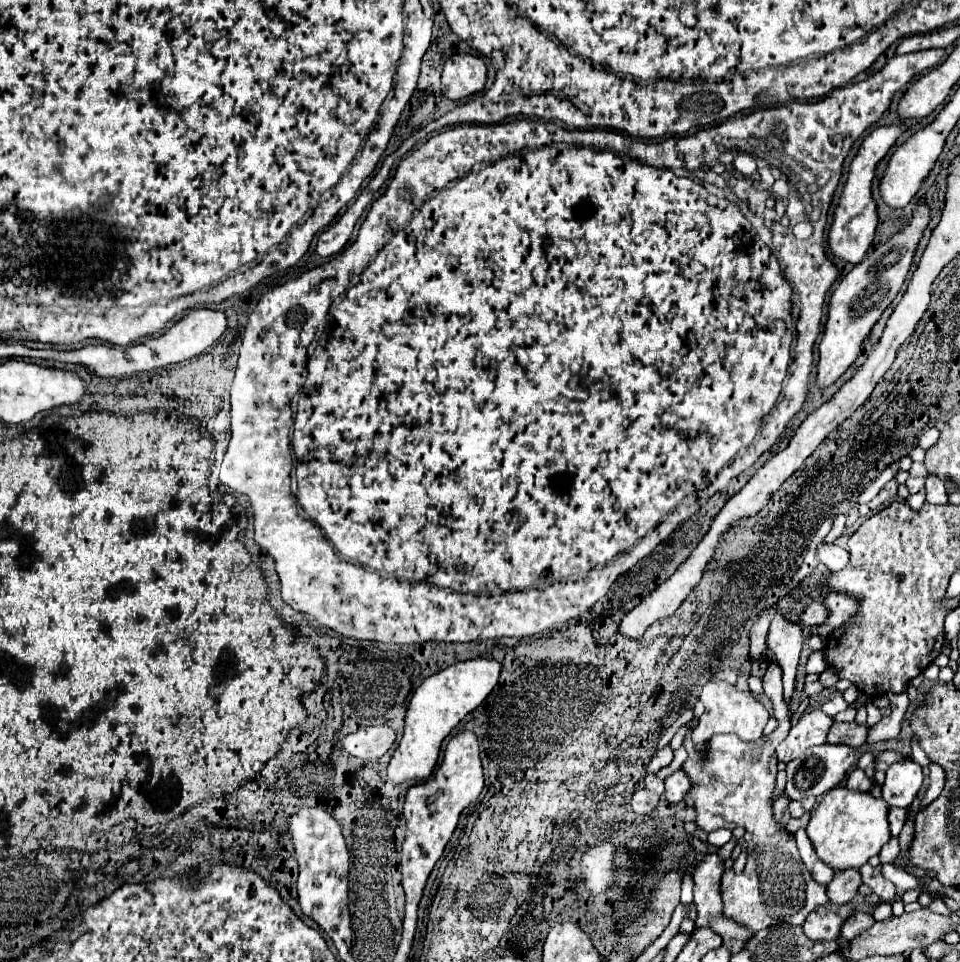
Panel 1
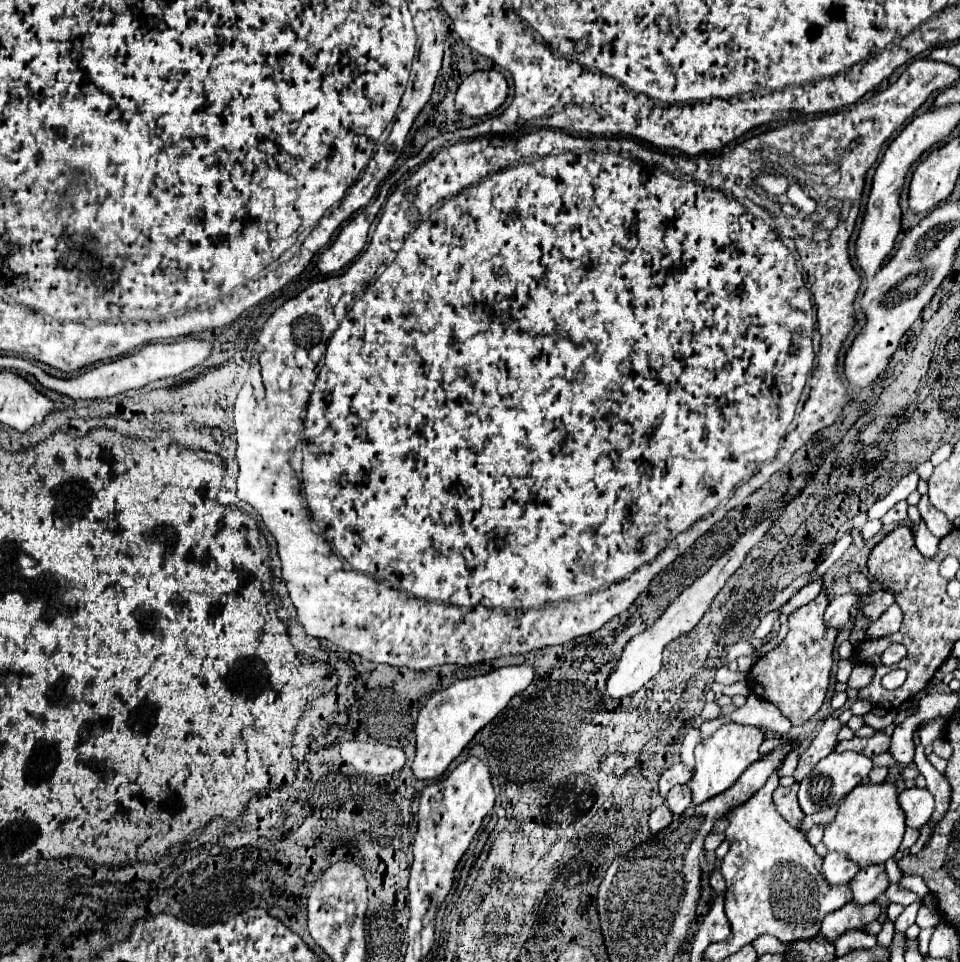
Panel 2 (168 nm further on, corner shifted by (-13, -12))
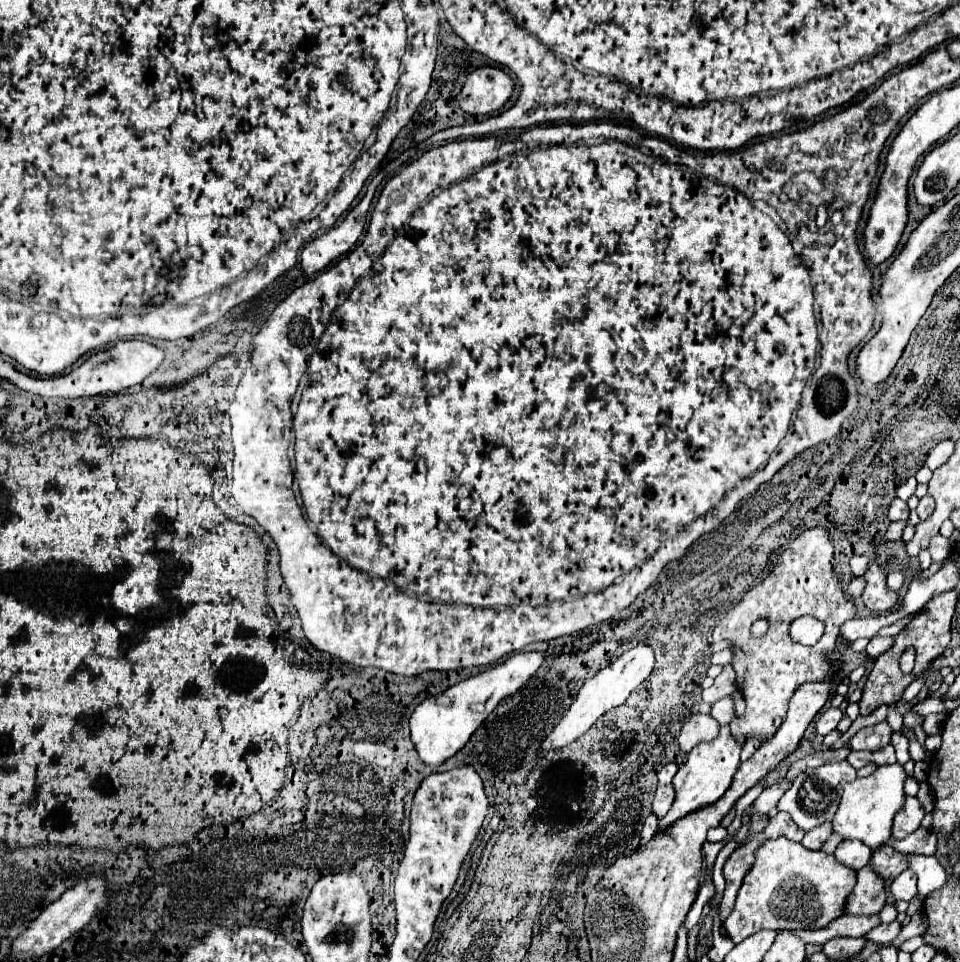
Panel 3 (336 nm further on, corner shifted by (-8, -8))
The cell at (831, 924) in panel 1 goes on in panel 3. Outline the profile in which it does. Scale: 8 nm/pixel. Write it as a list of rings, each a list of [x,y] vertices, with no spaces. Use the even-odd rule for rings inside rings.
[[[865,866],[857,872],[857,886],[849,894],[843,914],[879,914],[879,910],[885,906],[885,898],[885,882],[879,880],[879,876],[875,876],[875,872]]]

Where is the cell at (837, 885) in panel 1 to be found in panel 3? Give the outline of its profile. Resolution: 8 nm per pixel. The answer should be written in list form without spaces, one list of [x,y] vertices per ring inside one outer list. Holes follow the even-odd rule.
[[[887,846],[887,848],[877,848],[877,850],[871,854],[869,866],[871,866],[879,876],[883,876],[885,882],[889,882],[891,878],[895,878],[897,874],[901,874],[903,870],[907,870],[907,856],[895,852],[891,846]]]

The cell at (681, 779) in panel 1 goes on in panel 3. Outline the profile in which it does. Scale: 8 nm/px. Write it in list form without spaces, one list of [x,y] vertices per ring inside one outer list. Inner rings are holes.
[[[671,784],[657,788],[655,798],[653,798],[653,812],[657,814],[657,818],[663,818],[669,812],[673,800],[675,800],[675,790]]]

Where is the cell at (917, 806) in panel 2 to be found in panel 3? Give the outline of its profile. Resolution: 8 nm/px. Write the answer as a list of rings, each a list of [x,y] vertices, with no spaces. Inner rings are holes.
[[[907,796],[903,810],[893,820],[893,840],[915,832],[921,824],[923,816],[925,816],[925,812],[923,812],[923,806],[917,800],[917,796]]]

